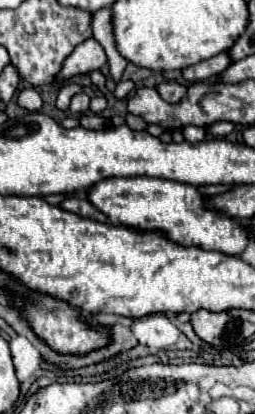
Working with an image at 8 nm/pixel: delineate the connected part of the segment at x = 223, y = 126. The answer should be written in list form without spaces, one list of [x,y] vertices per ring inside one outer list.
[[[219,121],[219,123],[211,125],[211,127],[207,129],[207,133],[209,133],[209,135],[217,135],[217,137],[225,137],[225,135],[227,135],[227,133],[231,133],[233,129],[235,129],[235,125],[233,125],[233,123]]]

